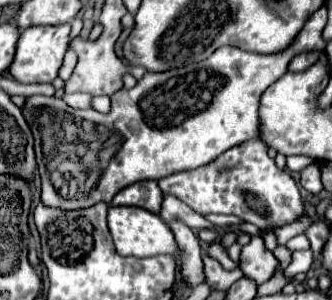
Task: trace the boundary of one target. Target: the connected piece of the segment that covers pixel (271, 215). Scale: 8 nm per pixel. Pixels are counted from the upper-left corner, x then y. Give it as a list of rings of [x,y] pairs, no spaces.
[[[248,140],[237,147],[227,149],[223,155],[207,165],[191,171],[173,173],[159,181],[159,187],[167,195],[175,195],[201,215],[223,213],[237,215],[247,223],[261,229],[275,229],[293,223],[303,215],[303,201],[299,187],[287,171],[277,169],[275,161],[268,155],[268,148],[261,140]]]

